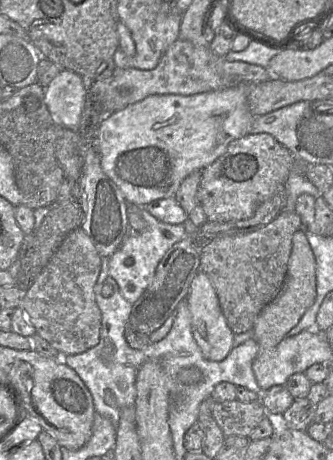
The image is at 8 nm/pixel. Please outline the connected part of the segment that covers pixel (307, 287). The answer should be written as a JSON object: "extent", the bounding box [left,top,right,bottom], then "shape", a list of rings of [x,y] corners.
{"extent":[253,230,316,350],"shape":[[[297,230],[293,235],[287,274],[282,289],[277,297],[260,312],[253,326],[260,350],[272,349],[286,338],[313,305],[316,296],[315,256],[304,231]]]}

